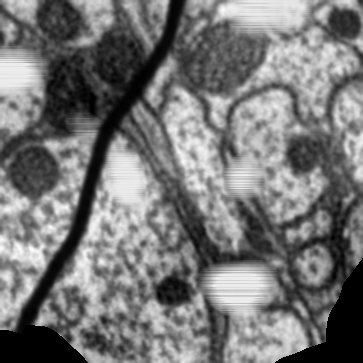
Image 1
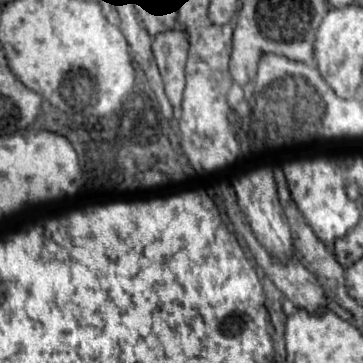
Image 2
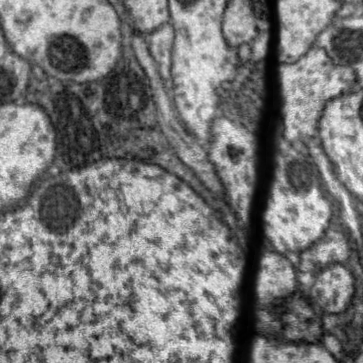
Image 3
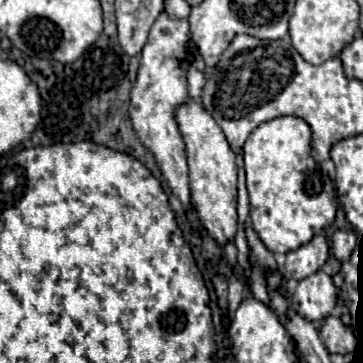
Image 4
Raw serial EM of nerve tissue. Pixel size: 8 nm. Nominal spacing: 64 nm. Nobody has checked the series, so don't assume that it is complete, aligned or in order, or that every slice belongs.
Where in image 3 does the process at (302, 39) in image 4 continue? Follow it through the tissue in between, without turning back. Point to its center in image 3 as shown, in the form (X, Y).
(290, 28)

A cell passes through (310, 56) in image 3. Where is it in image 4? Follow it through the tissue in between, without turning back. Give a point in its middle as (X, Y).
(256, 80)

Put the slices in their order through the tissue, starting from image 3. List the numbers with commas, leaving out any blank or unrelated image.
3, 1, 2, 4

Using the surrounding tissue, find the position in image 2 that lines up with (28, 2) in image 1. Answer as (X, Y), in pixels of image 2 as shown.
(47, 75)

